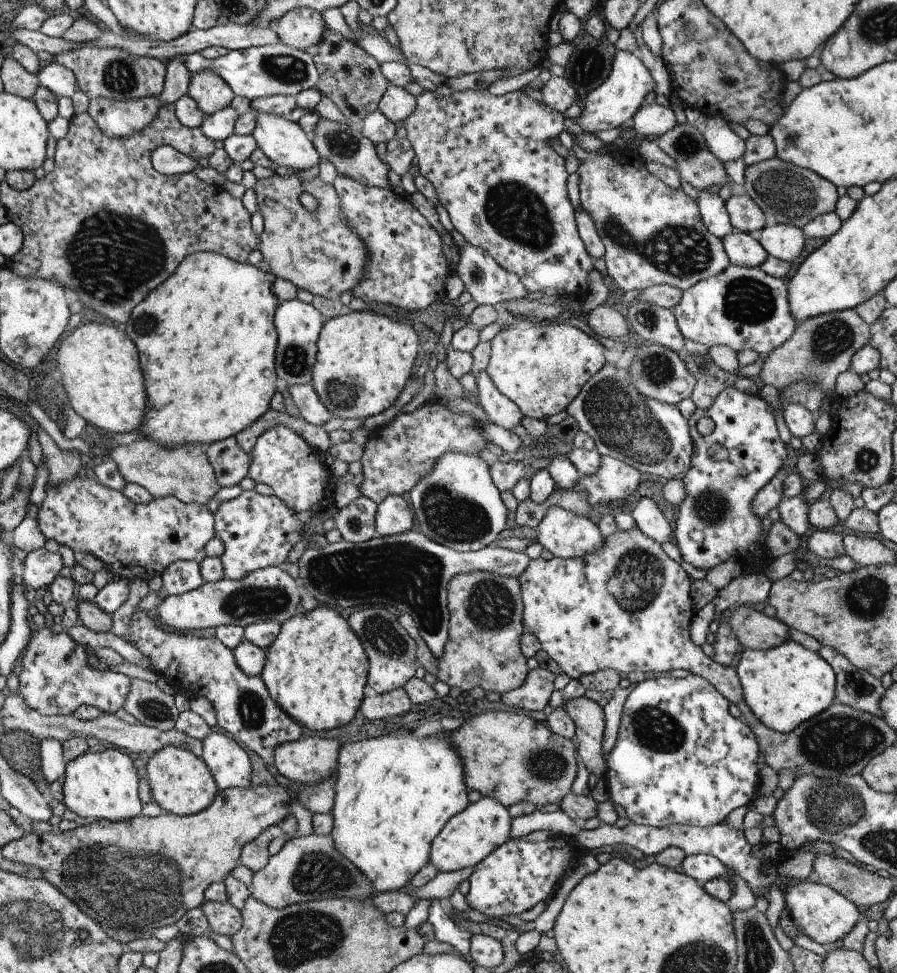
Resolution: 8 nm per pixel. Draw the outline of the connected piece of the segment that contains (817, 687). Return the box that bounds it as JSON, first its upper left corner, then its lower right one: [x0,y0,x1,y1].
[734,639,837,732]

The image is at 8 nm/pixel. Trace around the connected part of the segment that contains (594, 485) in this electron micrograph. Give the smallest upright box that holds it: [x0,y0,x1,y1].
[571,455,640,507]

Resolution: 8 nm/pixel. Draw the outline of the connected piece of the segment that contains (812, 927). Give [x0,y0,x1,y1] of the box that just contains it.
[784,878,861,947]

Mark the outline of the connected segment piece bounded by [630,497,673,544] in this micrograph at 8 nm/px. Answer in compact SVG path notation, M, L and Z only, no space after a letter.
M642 497L630 509L638 528L652 540L662 544L673 536L672 526L660 508L648 497Z

